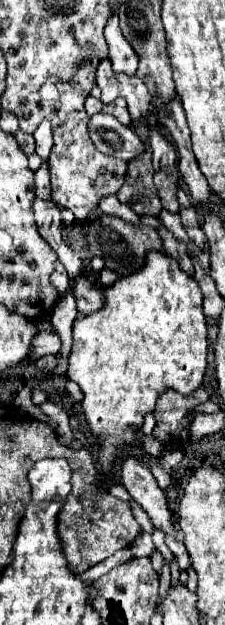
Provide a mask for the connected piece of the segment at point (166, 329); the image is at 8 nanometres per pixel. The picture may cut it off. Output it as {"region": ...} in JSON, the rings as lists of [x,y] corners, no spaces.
{"region":[[[156,249],[146,253],[142,269],[118,277],[112,285],[102,287],[104,307],[86,317],[78,317],[72,327],[74,343],[68,357],[68,377],[76,381],[84,393],[82,411],[86,415],[90,431],[102,439],[102,451],[98,463],[102,467],[100,481],[110,475],[110,467],[116,459],[116,447],[134,445],[138,437],[134,429],[142,425],[144,415],[154,411],[156,399],[166,389],[176,389],[182,395],[190,395],[202,385],[208,353],[208,327],[202,313],[202,293],[194,277],[184,273],[176,259]]]}

